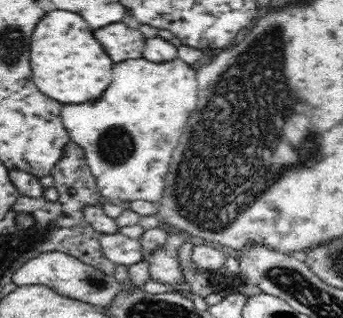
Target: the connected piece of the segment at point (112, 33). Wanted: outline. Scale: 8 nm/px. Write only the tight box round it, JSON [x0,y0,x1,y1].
[95,24,146,62]

